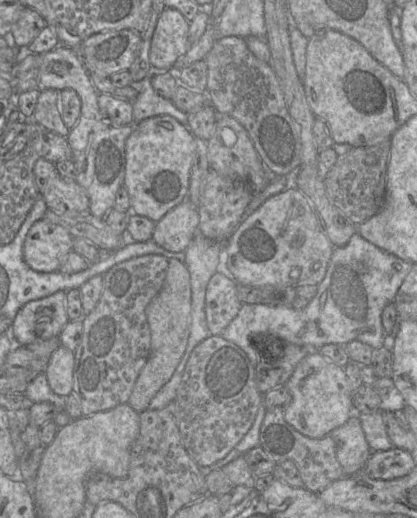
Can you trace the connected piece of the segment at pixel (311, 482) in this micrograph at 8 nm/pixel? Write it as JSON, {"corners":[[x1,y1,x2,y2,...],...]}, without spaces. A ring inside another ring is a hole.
{"corners":[[284,406,267,408,260,427,259,446,276,462,290,460,297,466,304,487,313,493,319,493,331,483,344,476,336,456,336,443,329,436,322,438,307,437,294,429,284,418]]}

